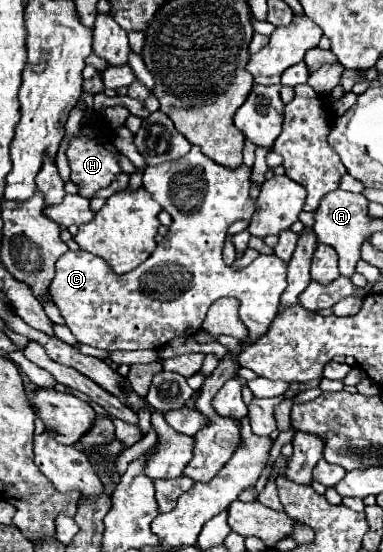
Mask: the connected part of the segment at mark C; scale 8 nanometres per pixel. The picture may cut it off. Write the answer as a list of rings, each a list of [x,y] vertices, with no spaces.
[[[191,146],[191,150],[177,162],[163,162],[155,168],[145,168],[143,186],[153,194],[153,198],[173,216],[173,224],[169,226],[169,234],[157,244],[155,252],[139,264],[135,270],[127,274],[113,274],[107,262],[95,254],[85,250],[69,250],[57,260],[55,278],[51,280],[49,294],[53,304],[59,308],[65,318],[65,326],[73,332],[79,344],[95,346],[101,350],[141,350],[141,348],[161,348],[169,340],[177,336],[195,334],[209,310],[209,306],[223,298],[233,296],[241,302],[239,316],[243,324],[249,328],[249,338],[259,338],[265,334],[277,314],[279,298],[287,288],[287,266],[289,262],[281,262],[274,254],[260,254],[242,272],[235,272],[231,266],[223,262],[221,250],[225,244],[227,228],[239,220],[251,220],[255,210],[255,202],[249,198],[249,176],[251,168],[241,164],[237,168],[221,166],[201,154],[199,146]]]

